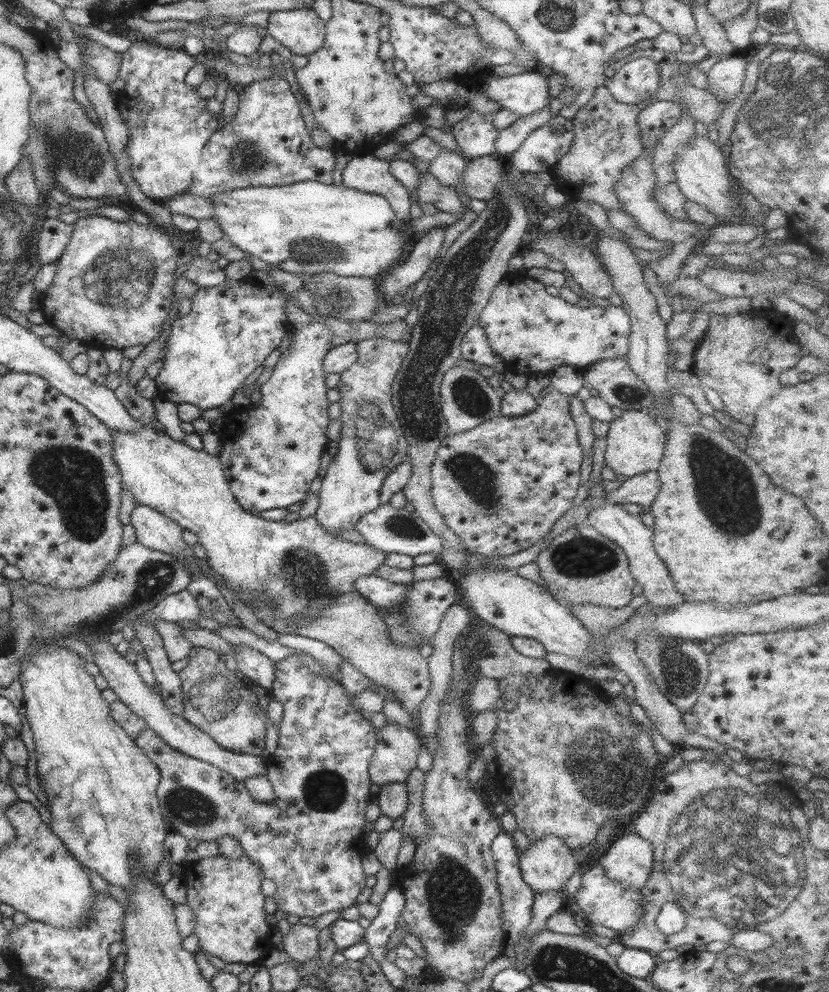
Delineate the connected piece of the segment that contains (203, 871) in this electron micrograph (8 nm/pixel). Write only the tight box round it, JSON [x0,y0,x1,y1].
[182,854,276,965]

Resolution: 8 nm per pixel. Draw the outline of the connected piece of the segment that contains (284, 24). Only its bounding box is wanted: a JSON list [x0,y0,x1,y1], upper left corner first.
[268,8,327,57]

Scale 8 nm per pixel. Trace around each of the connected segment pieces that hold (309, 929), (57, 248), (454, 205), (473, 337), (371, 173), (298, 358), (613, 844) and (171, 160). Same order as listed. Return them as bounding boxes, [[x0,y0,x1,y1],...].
[[280,923,320,964],[38,218,74,265],[418,172,464,212],[461,324,506,373],[343,155,410,224],[217,319,335,514],[599,833,653,890],[116,37,221,198]]

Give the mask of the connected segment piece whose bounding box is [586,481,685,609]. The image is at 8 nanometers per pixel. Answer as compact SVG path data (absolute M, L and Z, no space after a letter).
M601 483L595 484L589 492L588 500L593 503L593 510L588 514L586 524L592 526L601 536L612 540L618 544L629 560L629 569L632 577L636 579L637 586L643 590L644 597L648 599L648 605L652 607L674 608L685 603L682 593L674 586L673 578L670 576L666 563L658 557L654 550L653 530L647 528L638 515L628 514L622 506L618 504L606 503L603 496L605 492Z

